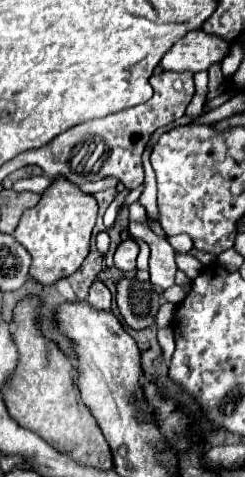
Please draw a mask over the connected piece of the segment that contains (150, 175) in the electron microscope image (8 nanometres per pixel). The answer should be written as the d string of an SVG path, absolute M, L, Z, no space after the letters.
M183 116L177 121L173 121L169 125L165 127L161 127L155 131L155 135L151 135L151 139L149 139L149 143L147 143L147 147L145 147L145 153L143 153L143 171L145 171L145 181L143 181L143 193L141 193L141 197L139 197L139 203L147 209L147 213L151 215L151 217L155 217L157 219L157 185L155 185L155 173L153 173L153 167L151 167L151 163L149 163L149 155L151 155L151 151L153 151L153 145L155 145L155 141L163 135L163 133L178 127L192 123L195 118L189 118L187 116Z

